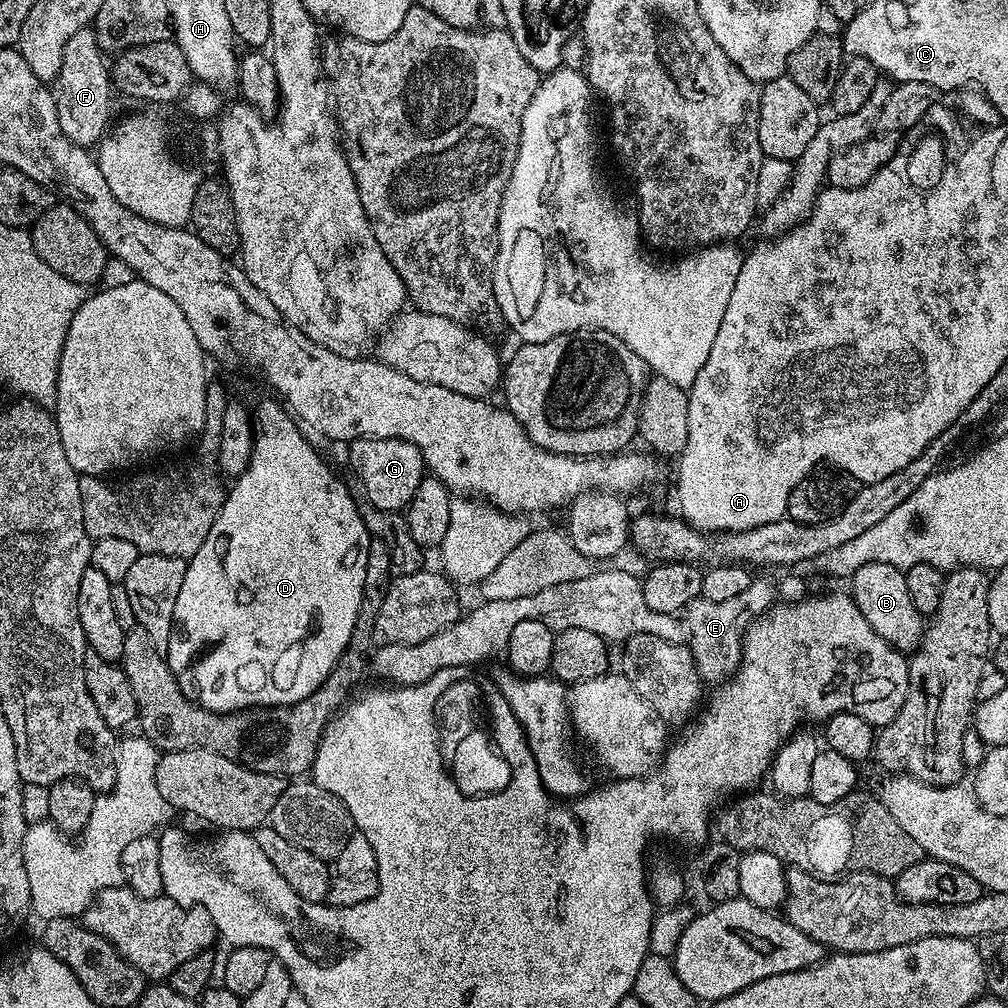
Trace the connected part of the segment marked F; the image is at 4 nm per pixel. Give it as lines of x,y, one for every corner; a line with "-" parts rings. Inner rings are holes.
95,27
78,30
78,34
73,34
70,42
66,42
58,87
56,109
62,122
62,134
79,148
91,149
99,145
110,128
108,115
112,112
114,85
106,53
98,46

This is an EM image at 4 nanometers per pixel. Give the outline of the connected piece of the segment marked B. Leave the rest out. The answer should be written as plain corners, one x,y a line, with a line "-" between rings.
866,562
850,578
850,595
856,601
862,618
881,638
891,644
893,649
905,654
915,653
924,640
926,631
925,617
921,616
914,598
910,598
910,586
906,586
905,569
895,568
886,562

